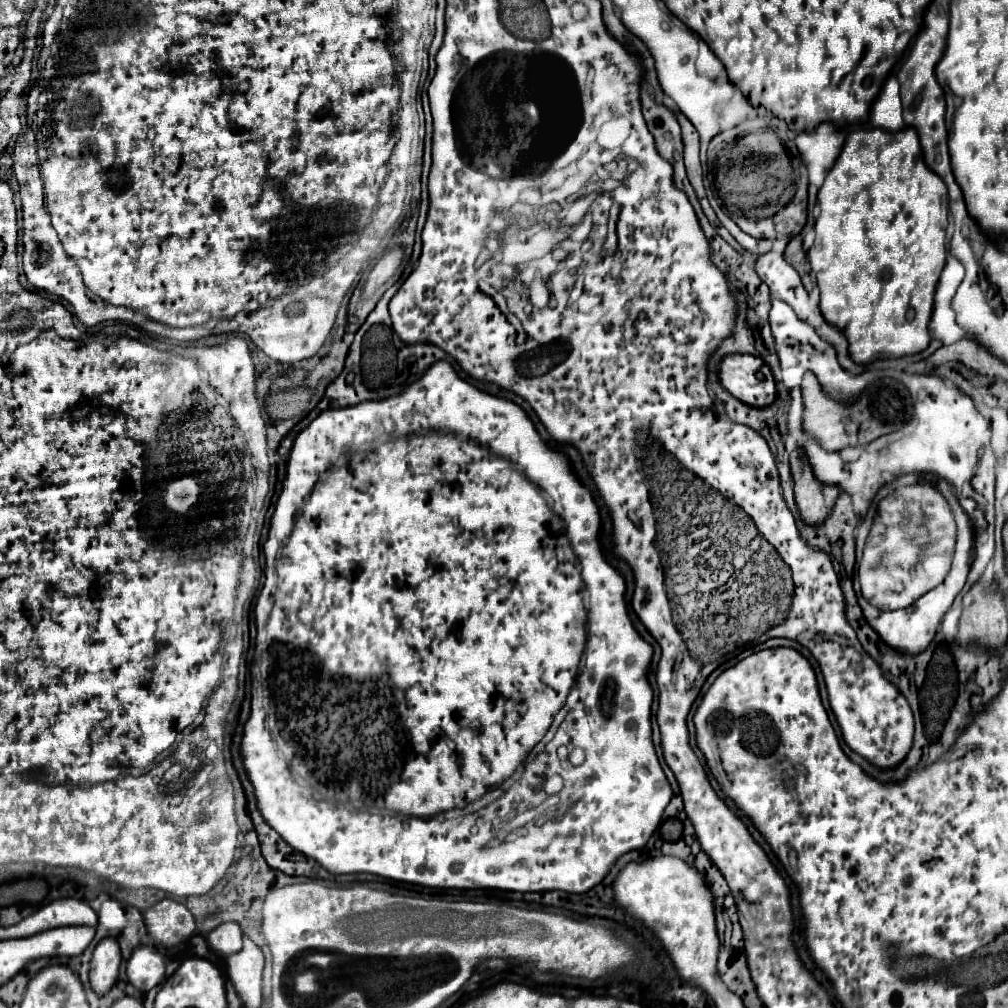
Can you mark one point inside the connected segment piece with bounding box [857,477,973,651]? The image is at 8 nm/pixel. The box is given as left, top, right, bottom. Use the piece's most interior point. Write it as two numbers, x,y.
910,629

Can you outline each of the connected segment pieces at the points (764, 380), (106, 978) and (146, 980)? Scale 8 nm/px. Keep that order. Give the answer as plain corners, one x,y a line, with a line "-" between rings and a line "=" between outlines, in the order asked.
727,355
719,379
731,395
751,407
769,407
779,397
769,365
755,355
=
105,937
99,941
99,945
93,949
93,959
91,959
91,985
99,995
105,995
117,981
119,975
119,965
121,965
121,951
119,945
113,937
=
137,947
127,961
127,977
139,991
153,989
165,979
165,957
155,947

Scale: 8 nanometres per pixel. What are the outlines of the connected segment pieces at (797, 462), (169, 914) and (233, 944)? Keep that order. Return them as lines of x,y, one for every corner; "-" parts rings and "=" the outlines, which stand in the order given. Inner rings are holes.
795,447
791,451
791,475
795,481
795,503
799,507
801,519
809,525
819,525
823,515
831,511
839,495
839,487
825,485
815,477
803,447
=
173,899
155,903
143,917
149,935
165,947
179,945
195,933
195,919
191,911
=
221,923
207,935
207,943
221,955
231,955
241,947
241,927
239,923

